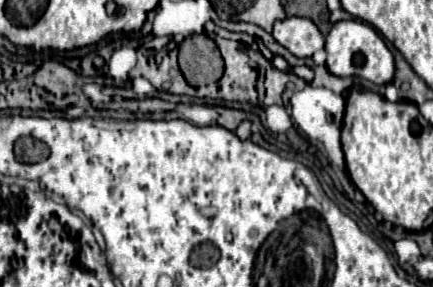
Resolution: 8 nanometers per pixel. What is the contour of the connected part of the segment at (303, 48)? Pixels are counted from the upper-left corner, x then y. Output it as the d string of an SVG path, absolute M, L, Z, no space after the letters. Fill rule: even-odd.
M293 16L275 22L271 34L283 48L287 48L297 58L311 58L325 44L321 32L309 18Z

